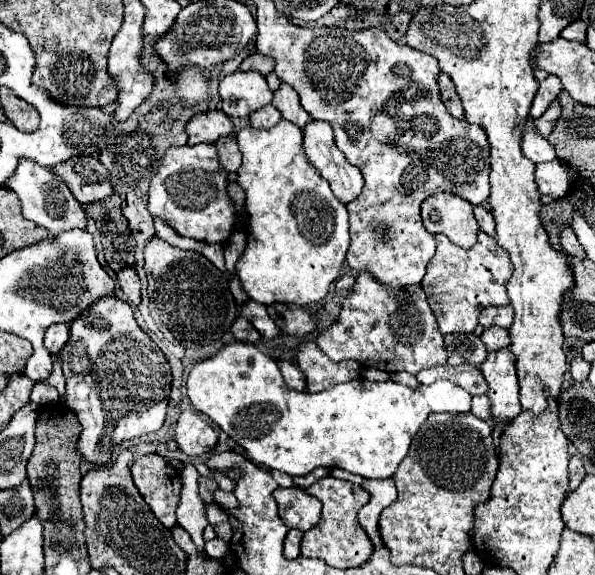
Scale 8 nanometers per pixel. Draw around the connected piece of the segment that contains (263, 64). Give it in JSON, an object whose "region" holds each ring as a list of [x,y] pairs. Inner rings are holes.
{"region":[[[251,53],[249,57],[243,59],[239,69],[241,71],[257,71],[257,73],[267,77],[275,69],[275,61],[273,61],[273,57],[267,57],[267,55],[261,55],[261,53]]]}

